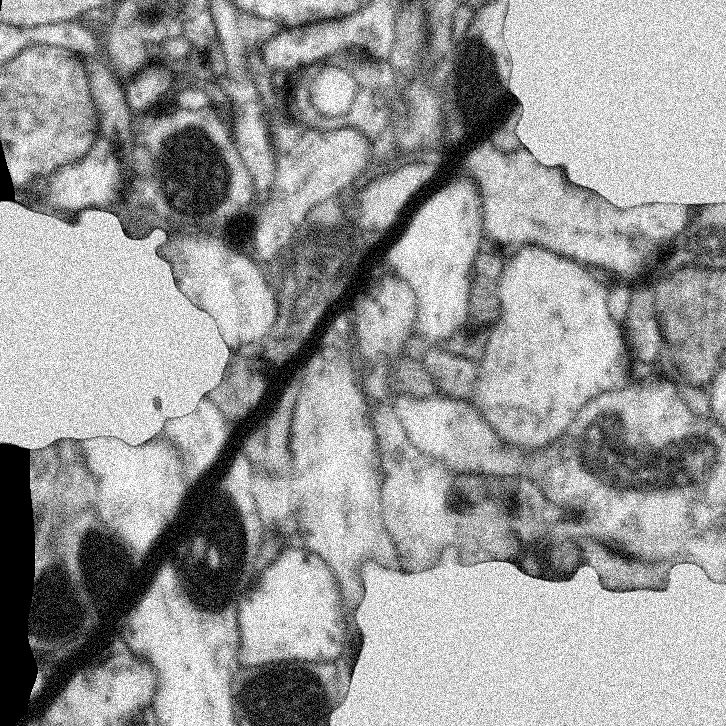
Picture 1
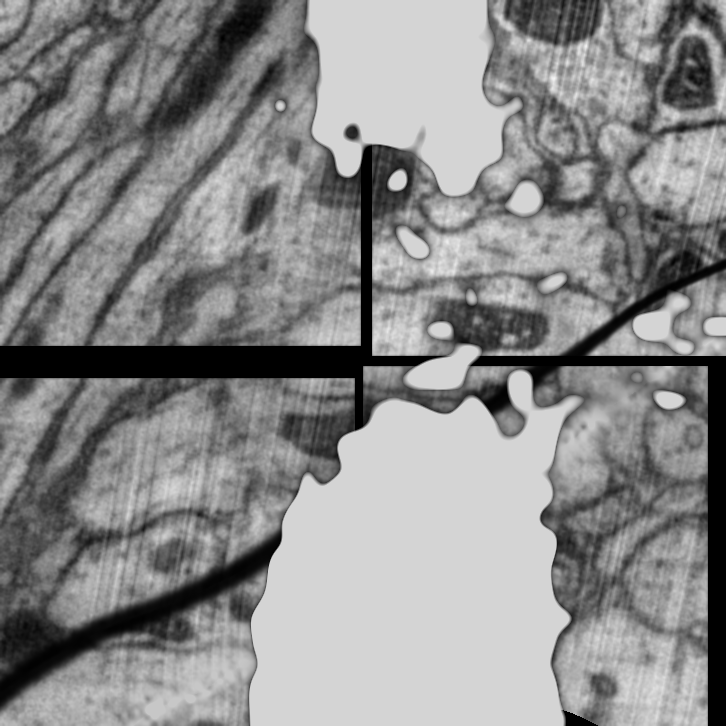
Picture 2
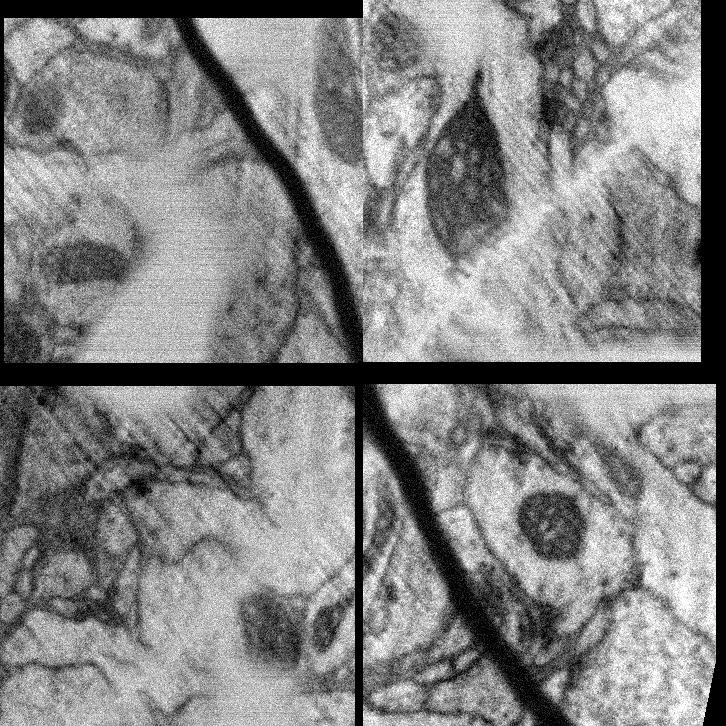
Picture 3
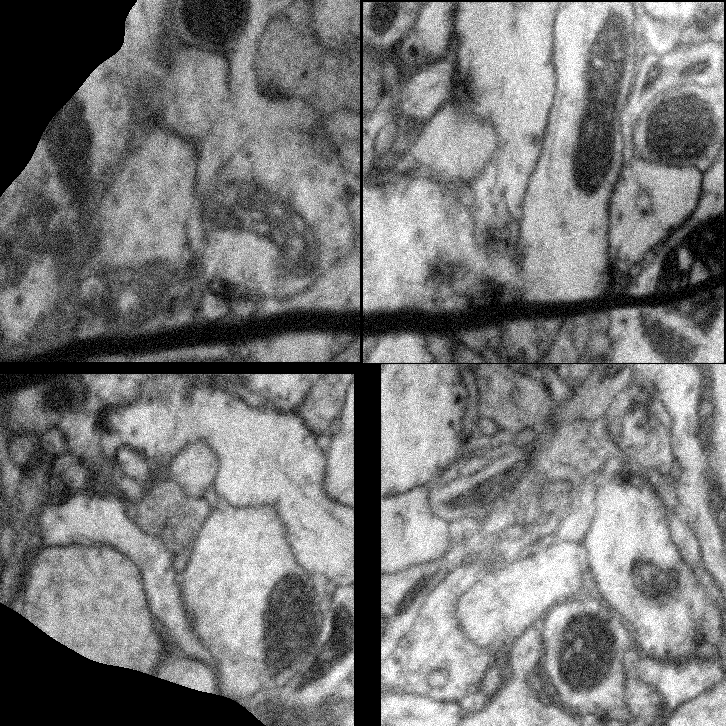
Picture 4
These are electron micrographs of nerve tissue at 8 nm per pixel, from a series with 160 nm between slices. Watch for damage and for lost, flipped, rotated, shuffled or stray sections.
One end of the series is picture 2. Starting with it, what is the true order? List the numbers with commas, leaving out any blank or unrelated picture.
2, 1, 4, 3

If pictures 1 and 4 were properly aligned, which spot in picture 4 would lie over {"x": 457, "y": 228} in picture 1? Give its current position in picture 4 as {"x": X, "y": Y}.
{"x": 331, "y": 471}

